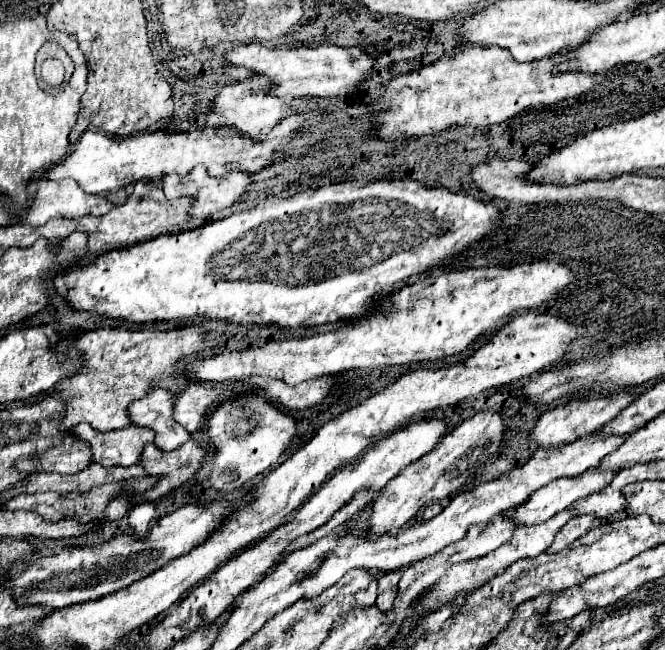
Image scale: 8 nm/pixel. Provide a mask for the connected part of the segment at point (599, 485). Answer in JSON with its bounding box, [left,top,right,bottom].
[512,469,618,525]

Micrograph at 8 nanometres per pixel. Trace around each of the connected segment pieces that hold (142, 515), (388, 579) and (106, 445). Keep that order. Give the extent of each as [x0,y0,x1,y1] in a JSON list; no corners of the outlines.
[[128,503,154,537],[376,569,401,611],[68,423,154,467]]

